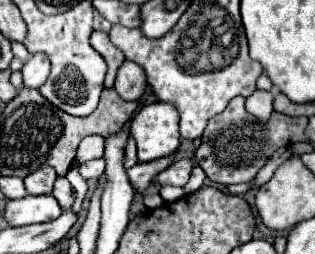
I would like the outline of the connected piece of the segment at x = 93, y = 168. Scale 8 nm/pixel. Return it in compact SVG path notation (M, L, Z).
M93 159L93 161L87 161L83 165L79 165L79 171L85 179L91 179L91 177L101 177L103 171L105 171L105 161L103 159Z

